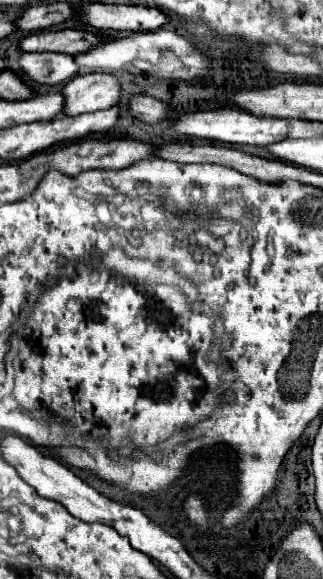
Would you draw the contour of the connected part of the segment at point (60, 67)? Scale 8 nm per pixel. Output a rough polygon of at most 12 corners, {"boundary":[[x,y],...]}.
{"boundary":[[24,52],[20,68],[34,82],[64,84],[76,60],[58,52]]}

